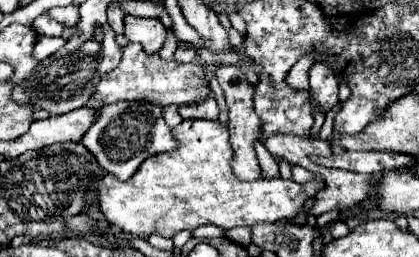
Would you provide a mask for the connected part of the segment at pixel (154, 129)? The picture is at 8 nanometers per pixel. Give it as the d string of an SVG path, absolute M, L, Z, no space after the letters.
M116 102L110 106L102 106L100 118L96 118L88 134L84 134L82 144L90 154L94 154L98 164L118 180L128 180L148 156L170 152L176 148L172 130L162 118L162 108L148 102Z

